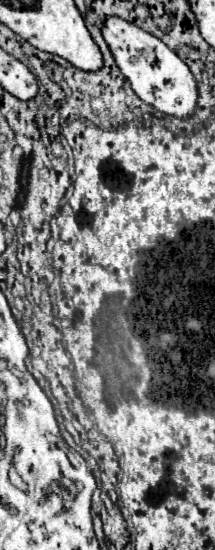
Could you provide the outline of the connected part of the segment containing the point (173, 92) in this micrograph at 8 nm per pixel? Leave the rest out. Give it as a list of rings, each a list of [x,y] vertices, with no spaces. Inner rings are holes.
[[[110,16],[104,20],[102,36],[114,56],[116,66],[120,68],[124,78],[132,84],[132,90],[140,100],[176,118],[186,118],[194,112],[196,100],[198,100],[196,80],[192,80],[188,66],[160,38],[116,16]]]

